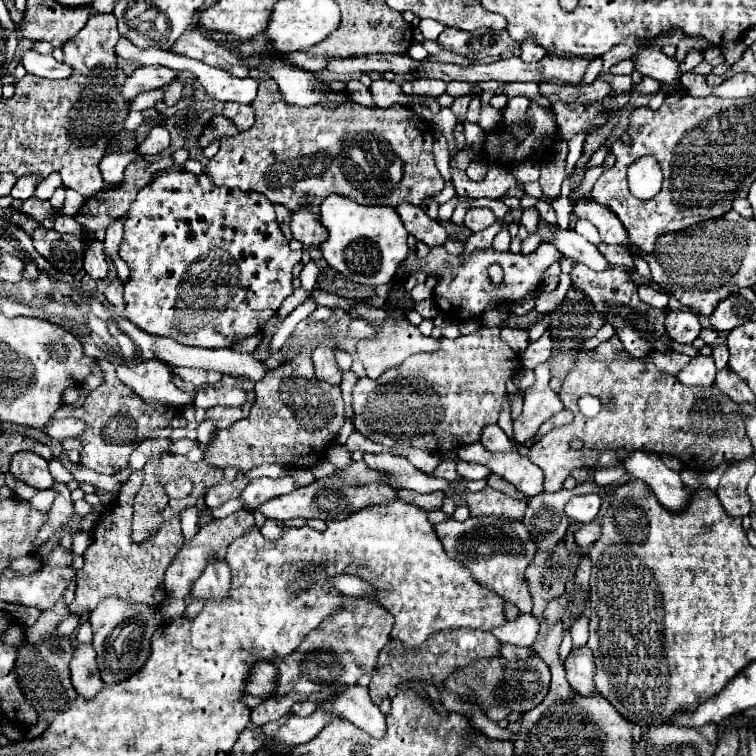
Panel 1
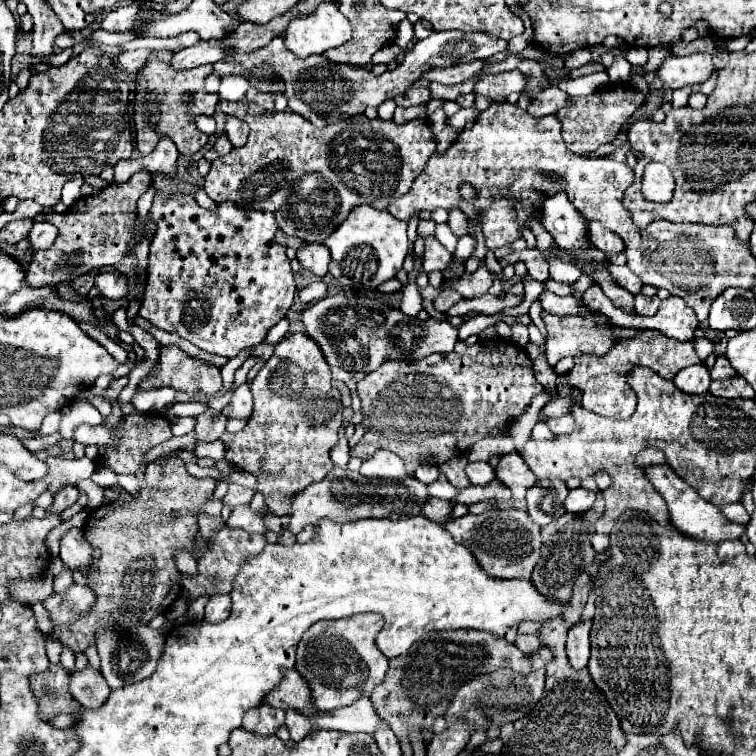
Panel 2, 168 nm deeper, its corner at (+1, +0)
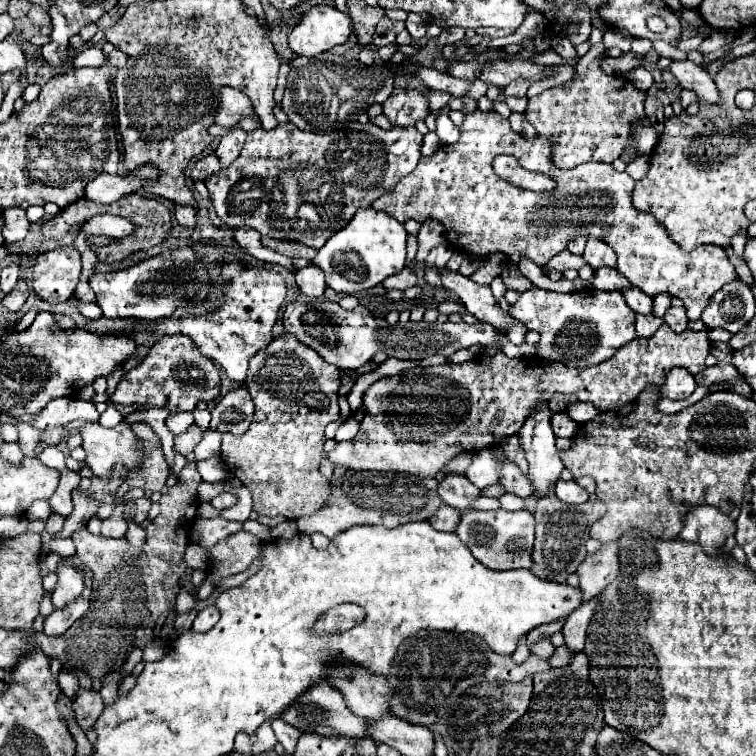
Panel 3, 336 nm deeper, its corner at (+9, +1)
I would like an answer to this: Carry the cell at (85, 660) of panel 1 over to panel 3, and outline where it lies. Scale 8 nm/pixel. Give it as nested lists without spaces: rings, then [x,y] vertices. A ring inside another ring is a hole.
[[[80,689],[78,697],[72,703],[72,709],[74,709],[74,715],[76,715],[76,723],[80,725],[82,731],[86,731],[86,729],[94,727],[96,717],[100,717],[100,713],[104,709],[104,703],[102,703],[102,697],[96,691]]]

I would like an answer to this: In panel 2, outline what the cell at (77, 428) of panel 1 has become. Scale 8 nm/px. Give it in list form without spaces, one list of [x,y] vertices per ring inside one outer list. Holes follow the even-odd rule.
[[[80,424],[80,426],[74,430],[74,442],[114,446],[114,444],[116,444],[116,438],[114,438],[114,434],[112,434],[108,428],[104,428],[104,426]]]

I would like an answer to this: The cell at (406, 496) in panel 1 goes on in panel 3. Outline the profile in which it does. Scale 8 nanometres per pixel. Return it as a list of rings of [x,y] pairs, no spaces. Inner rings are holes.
[[[442,505],[438,513],[430,519],[430,525],[438,531],[456,531],[458,523],[460,523],[460,513],[456,513],[456,509],[448,505]]]

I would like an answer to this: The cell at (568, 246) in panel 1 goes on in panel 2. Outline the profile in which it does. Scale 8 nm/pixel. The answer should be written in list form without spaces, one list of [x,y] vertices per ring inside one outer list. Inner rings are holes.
[[[606,264],[608,272],[612,274],[612,278],[622,286],[626,288],[630,294],[638,294],[640,288],[642,288],[642,282],[640,278],[636,278],[636,274],[632,274],[632,270],[628,270],[628,266],[614,266],[614,264]]]

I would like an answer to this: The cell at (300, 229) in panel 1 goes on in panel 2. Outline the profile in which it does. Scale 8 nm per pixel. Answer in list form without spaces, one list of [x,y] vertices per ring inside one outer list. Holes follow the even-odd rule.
[[[304,242],[304,246],[298,248],[298,260],[302,262],[304,270],[312,270],[316,276],[324,276],[330,262],[328,246],[318,242]]]

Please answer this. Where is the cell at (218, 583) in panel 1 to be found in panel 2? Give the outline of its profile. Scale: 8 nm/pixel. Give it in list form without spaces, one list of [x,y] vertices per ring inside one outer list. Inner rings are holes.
[[[214,594],[210,596],[206,604],[206,616],[204,620],[208,622],[222,622],[230,614],[230,596],[228,594]]]

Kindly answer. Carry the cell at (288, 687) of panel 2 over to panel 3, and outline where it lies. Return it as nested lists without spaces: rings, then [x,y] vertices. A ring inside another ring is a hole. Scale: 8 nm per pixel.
[[[326,681],[314,685],[308,693],[302,693],[300,701],[296,701],[296,705],[290,705],[284,711],[282,719],[292,727],[300,729],[302,733],[320,733],[320,735],[334,735],[334,737],[370,737],[368,735],[370,721],[354,715],[346,705],[344,695],[338,689],[330,687]]]

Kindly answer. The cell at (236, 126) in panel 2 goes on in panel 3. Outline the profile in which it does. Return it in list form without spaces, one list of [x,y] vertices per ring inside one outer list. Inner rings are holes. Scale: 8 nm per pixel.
[[[232,129],[228,135],[224,135],[224,137],[220,139],[218,149],[216,149],[216,155],[220,157],[220,167],[222,167],[222,169],[224,169],[224,167],[228,169],[230,163],[232,163],[234,159],[238,159],[244,141],[246,141],[246,131],[242,131],[242,129]]]

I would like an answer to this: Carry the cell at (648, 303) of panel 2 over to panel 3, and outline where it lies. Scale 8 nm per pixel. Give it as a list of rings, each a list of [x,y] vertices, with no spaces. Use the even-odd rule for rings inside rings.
[[[636,317],[636,337],[652,337],[656,329],[664,323],[662,317]]]

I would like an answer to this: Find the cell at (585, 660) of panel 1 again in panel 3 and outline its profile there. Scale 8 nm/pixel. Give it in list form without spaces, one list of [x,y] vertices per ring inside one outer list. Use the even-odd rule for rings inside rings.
[[[594,597],[590,599],[588,603],[582,603],[576,611],[570,613],[570,617],[566,619],[564,627],[562,627],[562,633],[564,633],[564,639],[566,639],[566,647],[570,651],[582,651],[584,649],[584,641],[586,641],[586,631],[588,631],[588,625],[596,613],[596,607],[600,603],[600,597]]]

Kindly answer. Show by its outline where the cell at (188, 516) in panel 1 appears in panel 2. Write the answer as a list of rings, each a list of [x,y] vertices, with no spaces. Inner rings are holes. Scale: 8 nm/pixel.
[[[178,550],[176,552],[176,568],[182,572],[182,574],[190,574],[190,576],[194,576],[198,570],[196,570],[196,560],[194,560],[194,556],[186,550]]]

